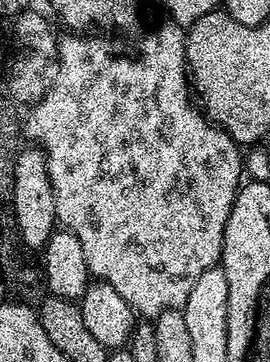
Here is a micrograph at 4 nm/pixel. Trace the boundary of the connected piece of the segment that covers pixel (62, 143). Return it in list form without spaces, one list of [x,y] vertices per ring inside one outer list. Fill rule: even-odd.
[[[175,22],[160,24],[153,32],[148,32],[133,48],[111,48],[104,44],[100,34],[64,34],[58,40],[56,49],[56,65],[44,97],[27,109],[28,117],[23,117],[22,132],[29,136],[33,145],[44,151],[46,166],[50,174],[50,186],[54,186],[54,206],[56,219],[67,231],[78,238],[83,252],[86,254],[86,266],[96,280],[106,282],[126,298],[133,313],[140,318],[155,318],[164,313],[165,308],[183,309],[186,298],[190,298],[190,290],[194,290],[194,282],[206,274],[206,270],[220,264],[220,255],[224,249],[226,222],[230,218],[230,210],[236,201],[236,193],[242,183],[245,171],[245,157],[241,145],[230,138],[208,119],[199,107],[188,101],[190,96],[190,73],[187,69],[185,29]]]

